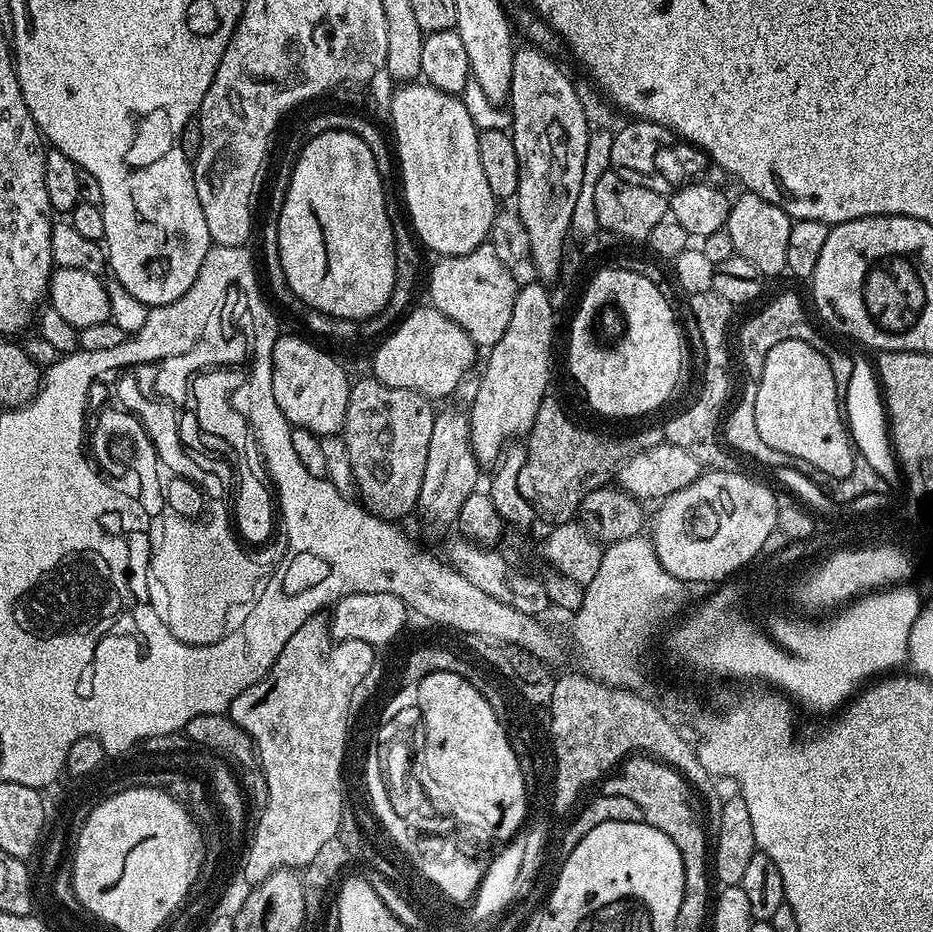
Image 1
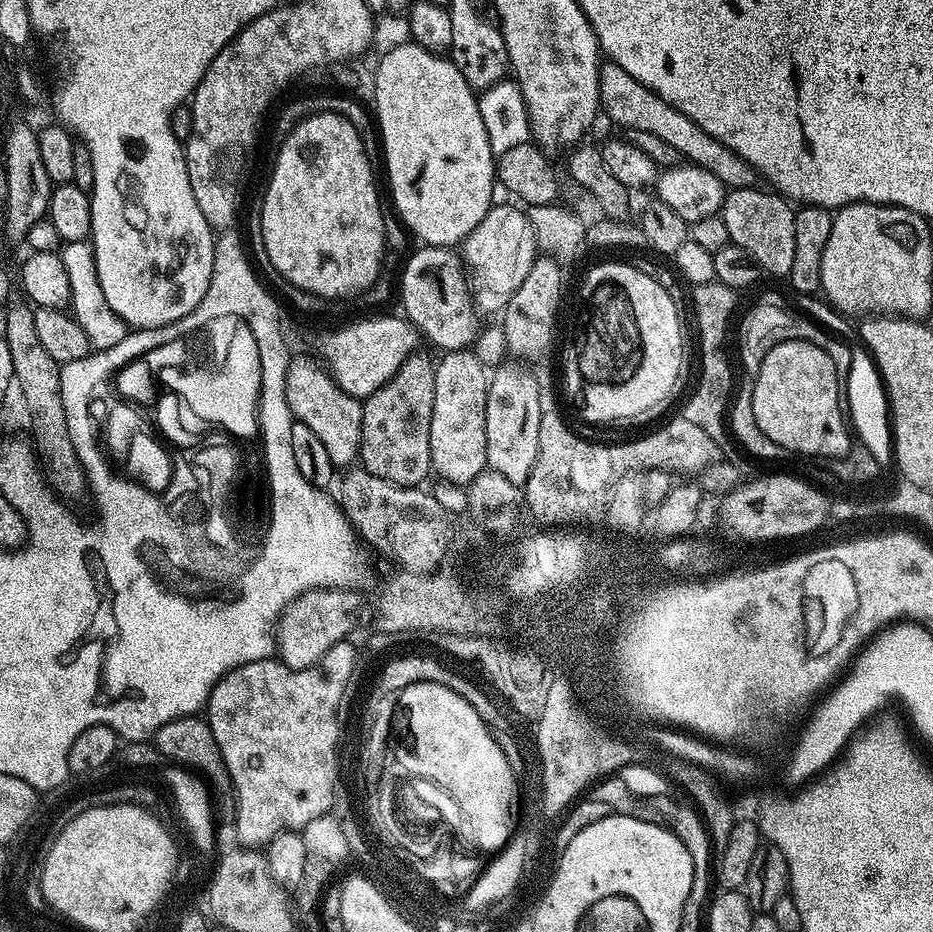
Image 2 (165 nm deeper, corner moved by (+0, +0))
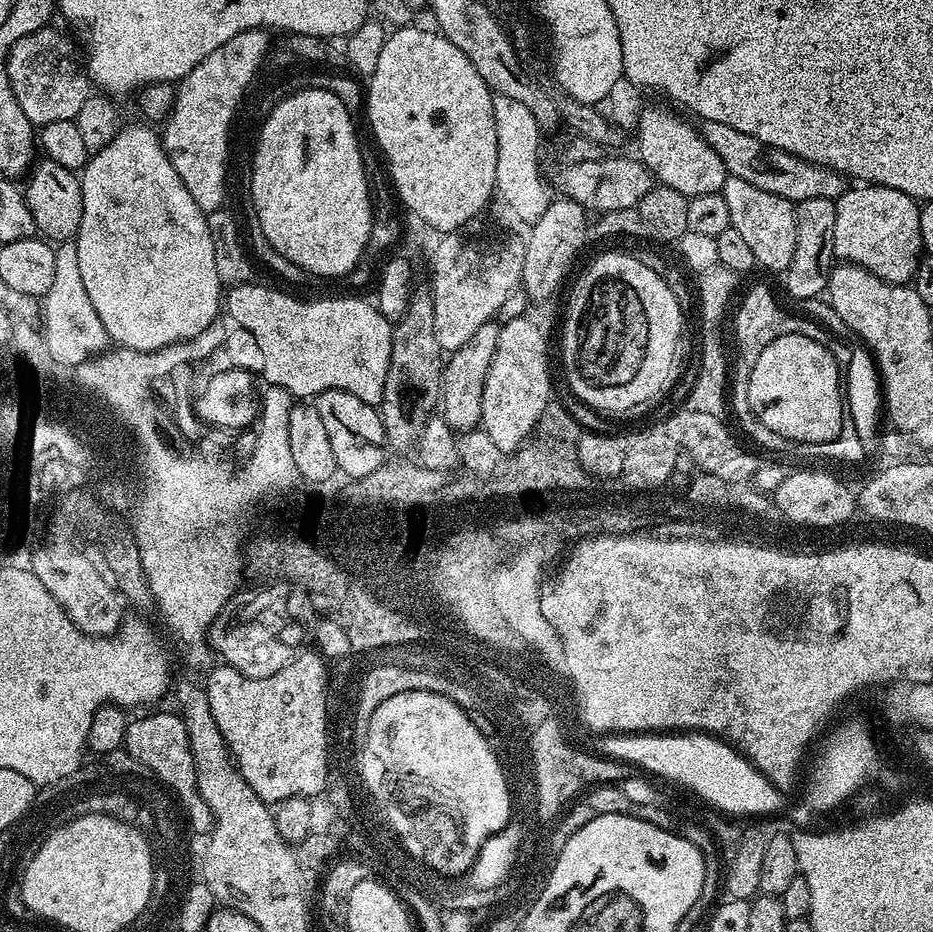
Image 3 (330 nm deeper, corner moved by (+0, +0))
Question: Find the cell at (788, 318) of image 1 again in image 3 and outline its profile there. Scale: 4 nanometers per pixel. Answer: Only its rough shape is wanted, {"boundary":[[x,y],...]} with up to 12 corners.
{"boundary":[[750,289],[736,312],[735,367],[750,370],[786,334],[814,338],[846,372],[852,348]]}

